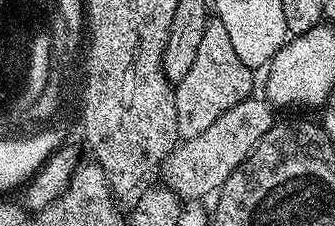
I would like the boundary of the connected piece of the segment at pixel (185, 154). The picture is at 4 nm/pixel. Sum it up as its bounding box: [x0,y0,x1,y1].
[161,98,277,202]

